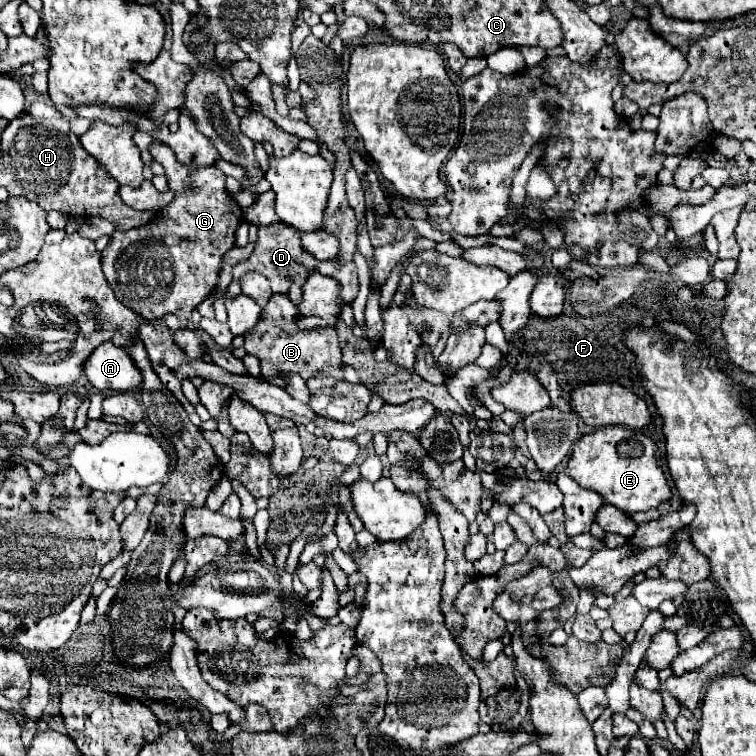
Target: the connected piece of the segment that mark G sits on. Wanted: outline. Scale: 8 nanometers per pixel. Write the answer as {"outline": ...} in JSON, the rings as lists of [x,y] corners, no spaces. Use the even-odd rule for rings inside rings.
{"outline":[[[159,141],[149,145],[149,153],[163,165],[169,187],[177,195],[153,215],[149,225],[111,235],[111,243],[103,249],[103,273],[115,297],[139,317],[161,319],[167,313],[175,313],[181,319],[189,319],[191,311],[213,295],[223,255],[235,247],[235,231],[243,211],[227,193],[225,175],[217,167],[189,171]],[[189,185],[193,191],[187,191]]]}

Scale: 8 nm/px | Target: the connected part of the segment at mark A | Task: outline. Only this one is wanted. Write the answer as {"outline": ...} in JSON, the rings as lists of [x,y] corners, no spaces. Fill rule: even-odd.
{"outline":[[[99,345],[83,365],[87,381],[99,391],[131,391],[141,387],[143,377],[123,347]]]}

